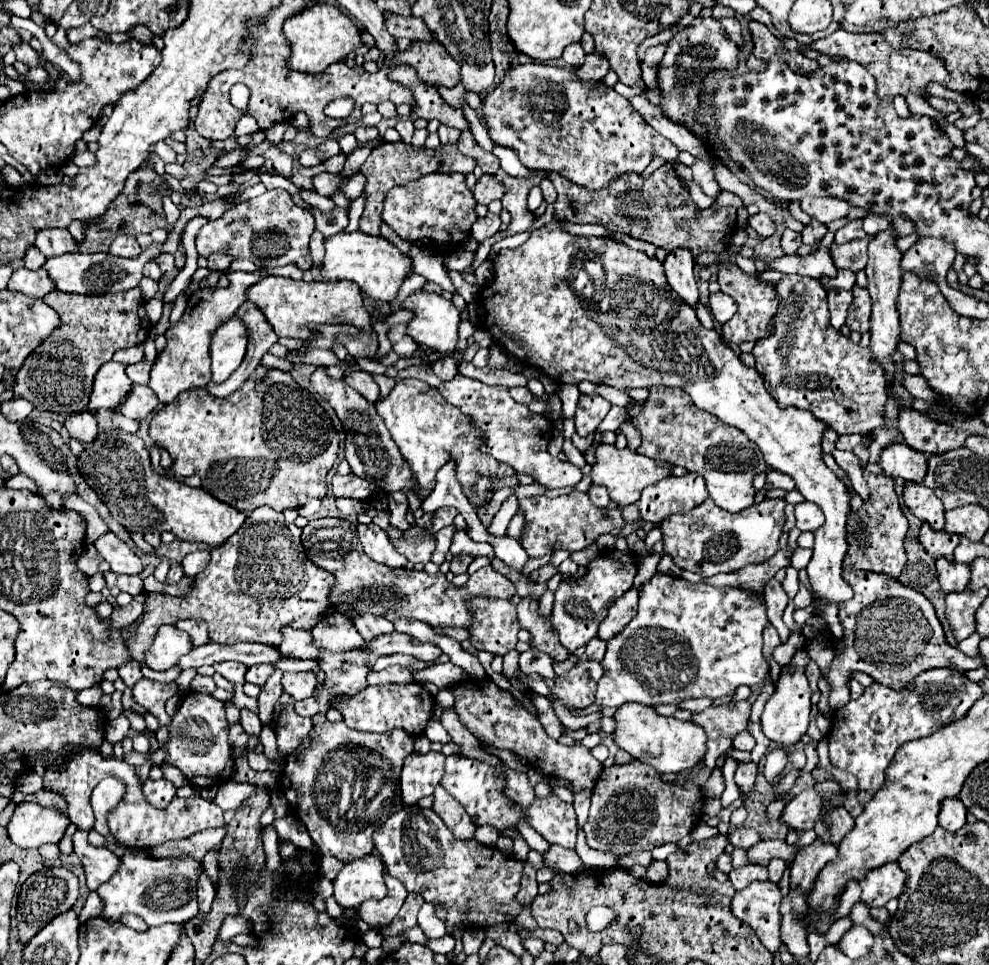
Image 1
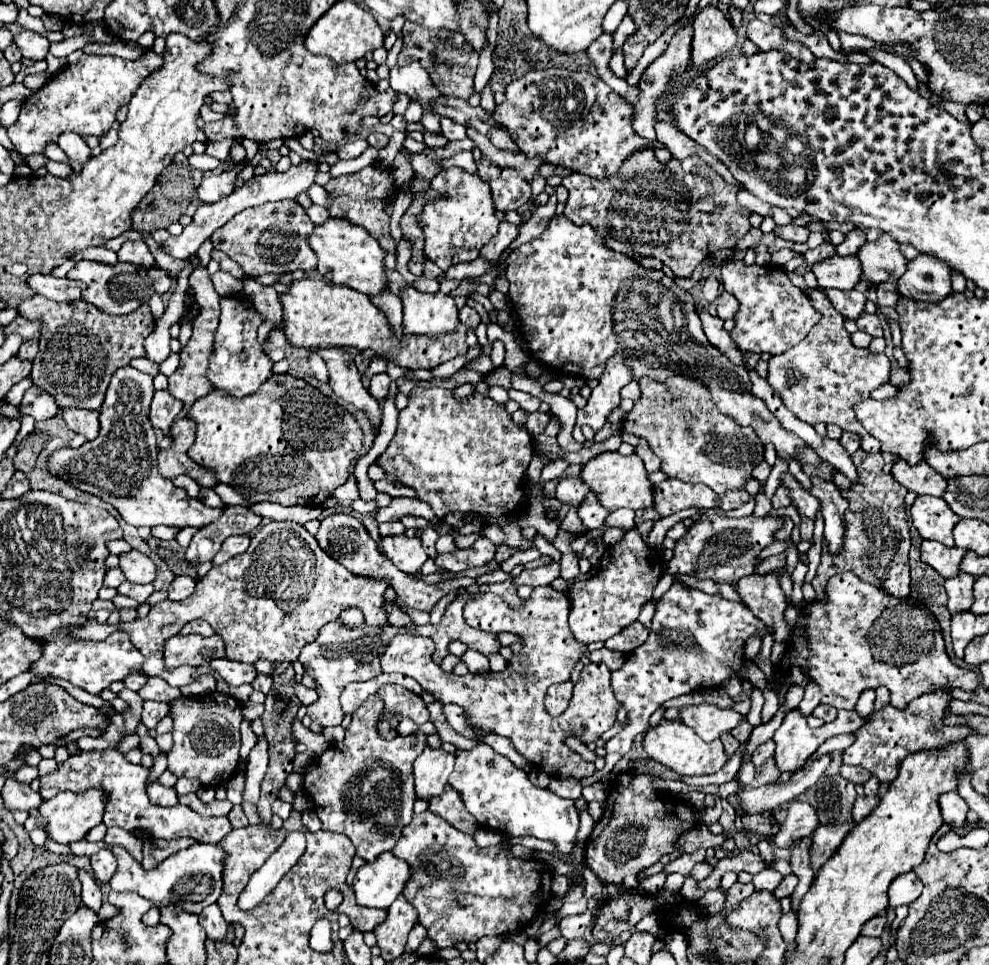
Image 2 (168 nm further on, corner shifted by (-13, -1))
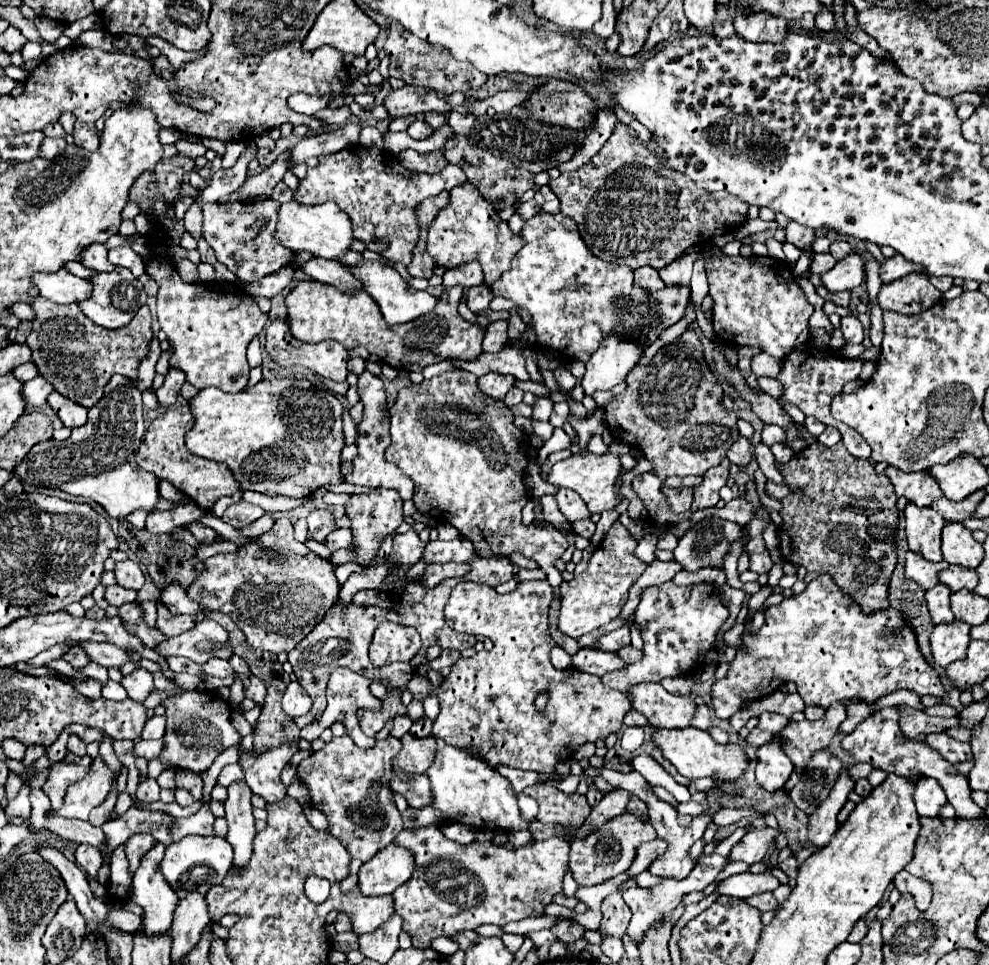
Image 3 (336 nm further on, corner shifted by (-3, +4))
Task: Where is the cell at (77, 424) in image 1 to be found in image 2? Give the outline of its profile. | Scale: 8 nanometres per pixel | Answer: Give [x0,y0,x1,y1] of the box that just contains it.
[64,408,98,440]

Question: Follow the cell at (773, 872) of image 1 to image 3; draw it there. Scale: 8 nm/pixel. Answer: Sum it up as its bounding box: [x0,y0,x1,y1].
[746,893,778,911]

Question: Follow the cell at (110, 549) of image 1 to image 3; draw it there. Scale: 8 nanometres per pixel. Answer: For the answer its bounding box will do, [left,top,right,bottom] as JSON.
[114,559,144,591]

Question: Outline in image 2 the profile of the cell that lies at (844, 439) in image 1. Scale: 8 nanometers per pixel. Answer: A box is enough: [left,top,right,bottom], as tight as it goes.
[840,432,860,454]

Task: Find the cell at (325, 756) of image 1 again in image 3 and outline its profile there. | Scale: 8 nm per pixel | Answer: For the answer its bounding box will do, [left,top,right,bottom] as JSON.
[298,735,402,863]

